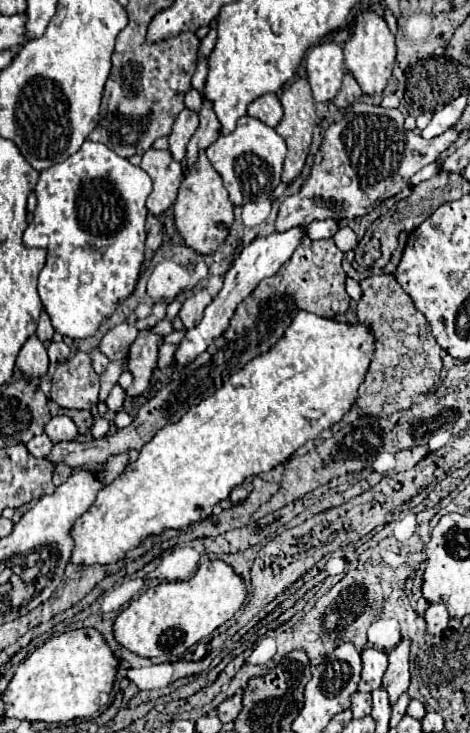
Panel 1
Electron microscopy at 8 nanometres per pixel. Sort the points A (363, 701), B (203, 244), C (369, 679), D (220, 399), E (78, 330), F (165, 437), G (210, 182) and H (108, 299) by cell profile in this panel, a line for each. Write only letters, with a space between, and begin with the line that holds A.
A
B G
C
D F
E H

